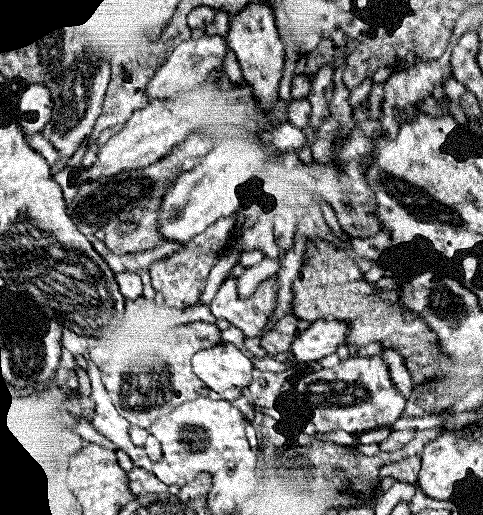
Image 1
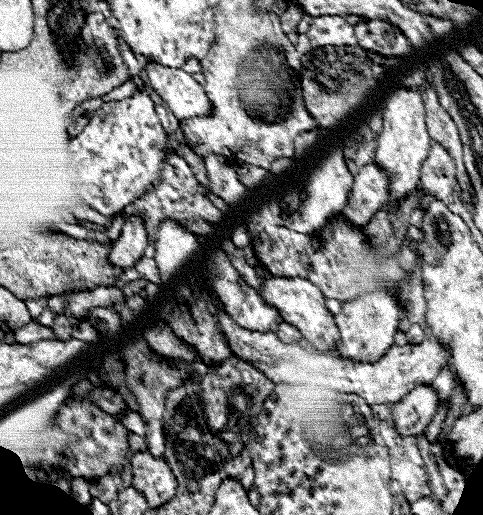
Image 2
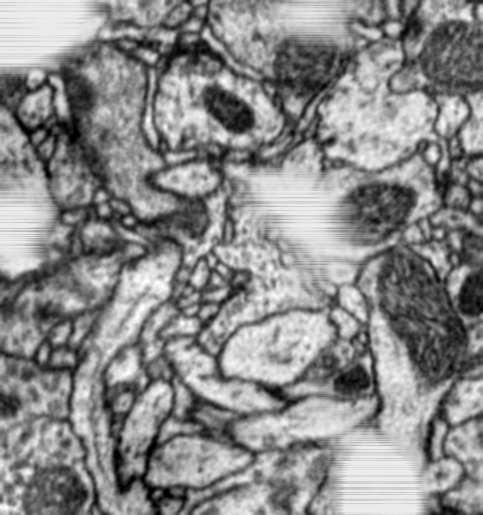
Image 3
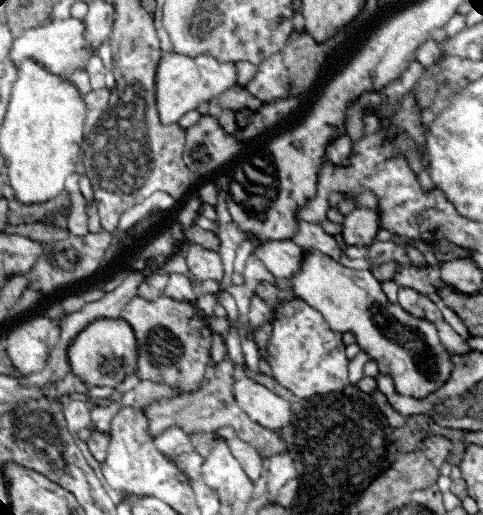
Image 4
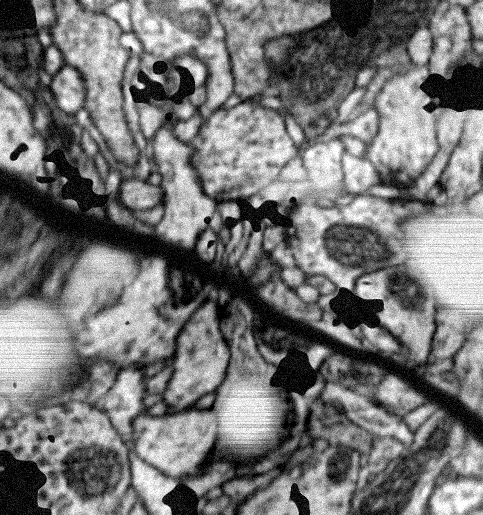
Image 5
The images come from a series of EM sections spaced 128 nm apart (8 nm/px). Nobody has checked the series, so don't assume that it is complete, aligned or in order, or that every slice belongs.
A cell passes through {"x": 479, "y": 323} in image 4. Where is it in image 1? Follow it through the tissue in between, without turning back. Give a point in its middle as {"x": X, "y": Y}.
{"x": 329, "y": 286}

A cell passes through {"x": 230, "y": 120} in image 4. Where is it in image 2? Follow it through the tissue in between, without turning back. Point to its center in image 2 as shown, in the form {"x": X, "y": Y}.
{"x": 288, "y": 333}

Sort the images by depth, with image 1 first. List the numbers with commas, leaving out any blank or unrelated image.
1, 3, 2, 5, 4

